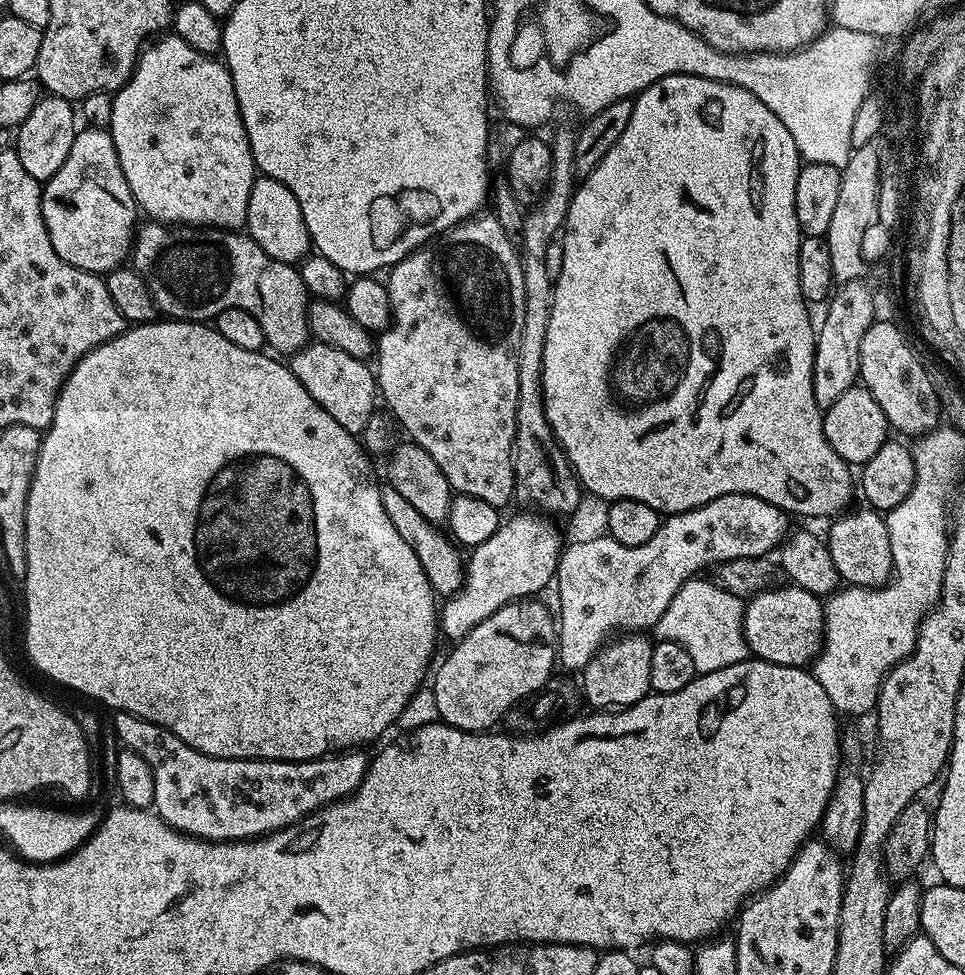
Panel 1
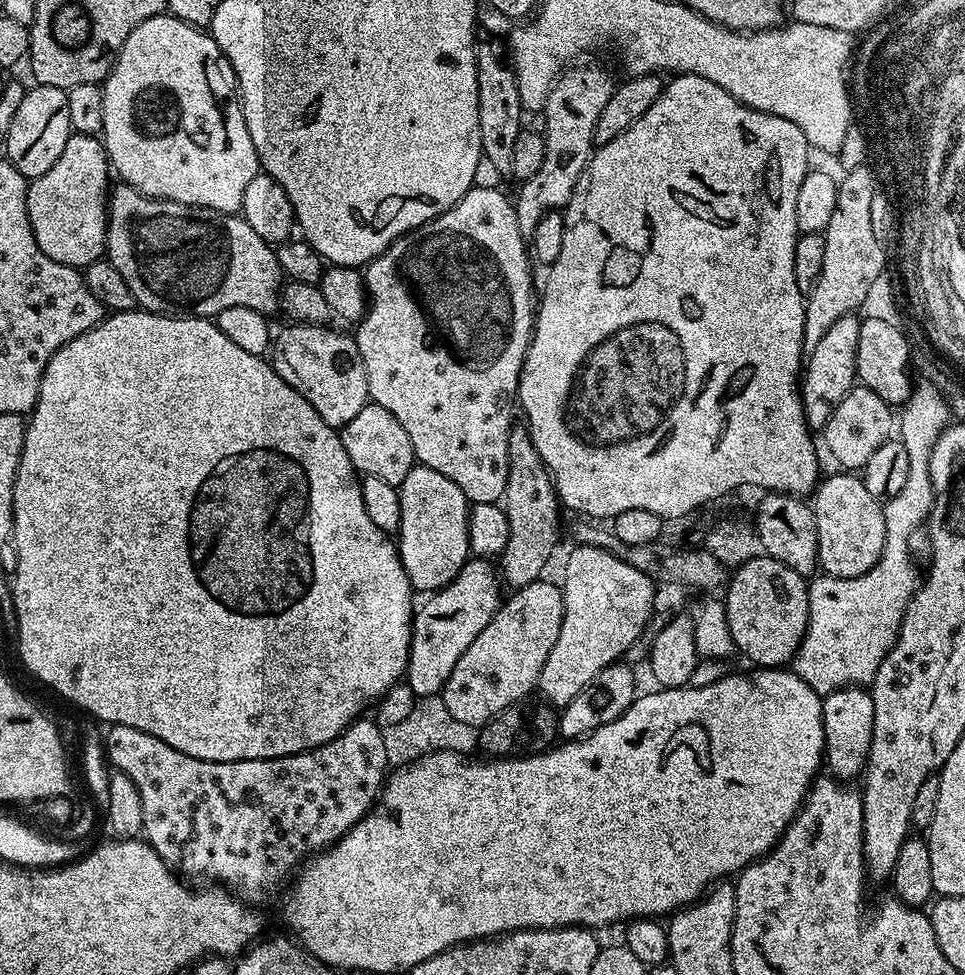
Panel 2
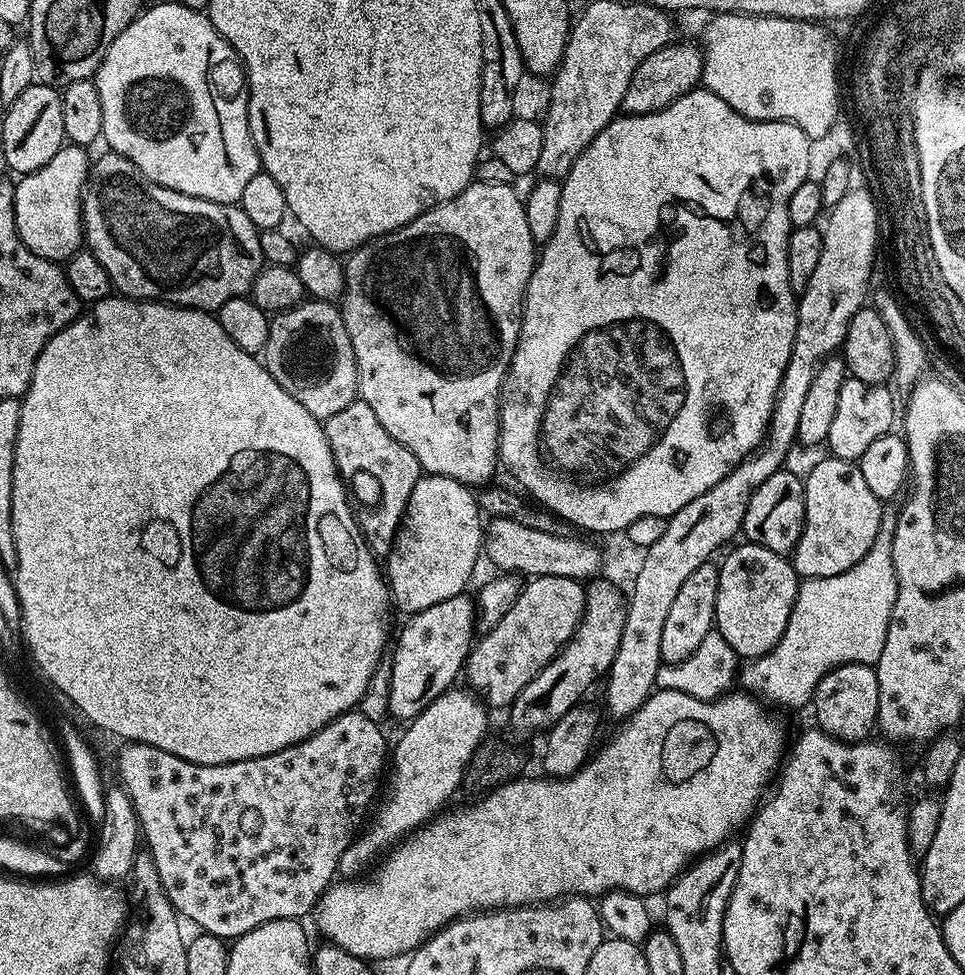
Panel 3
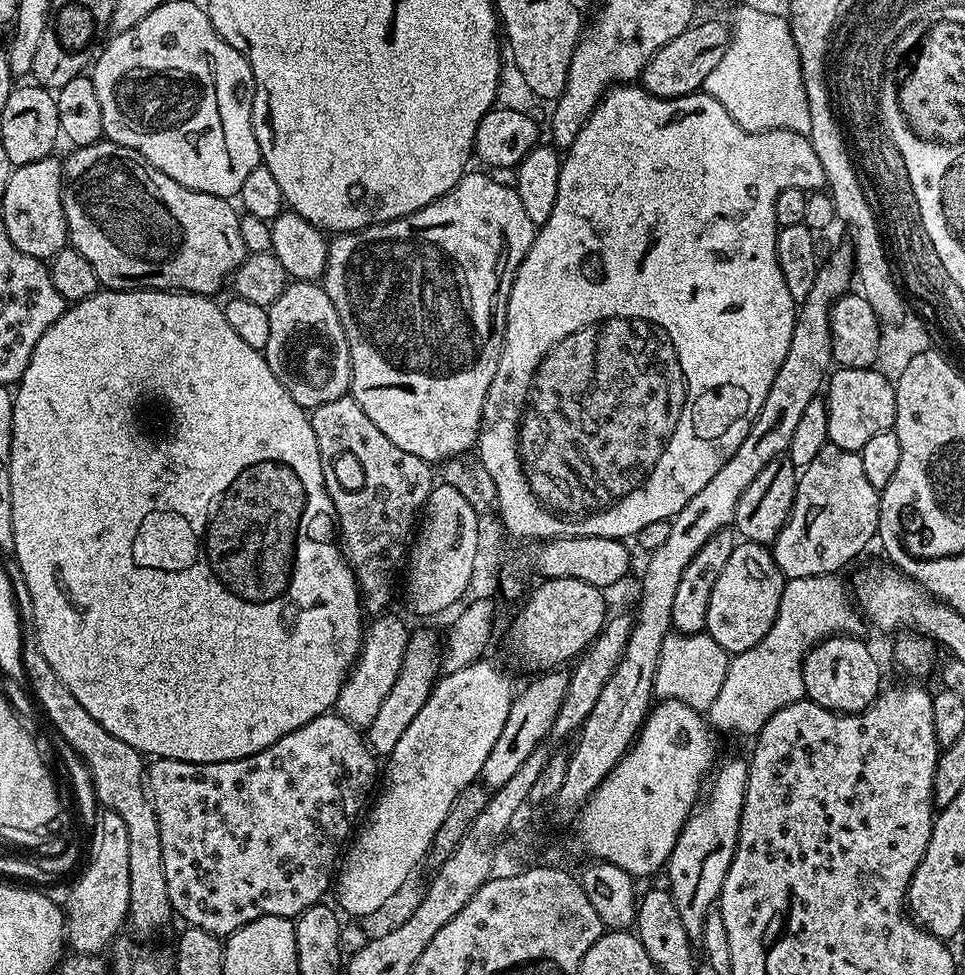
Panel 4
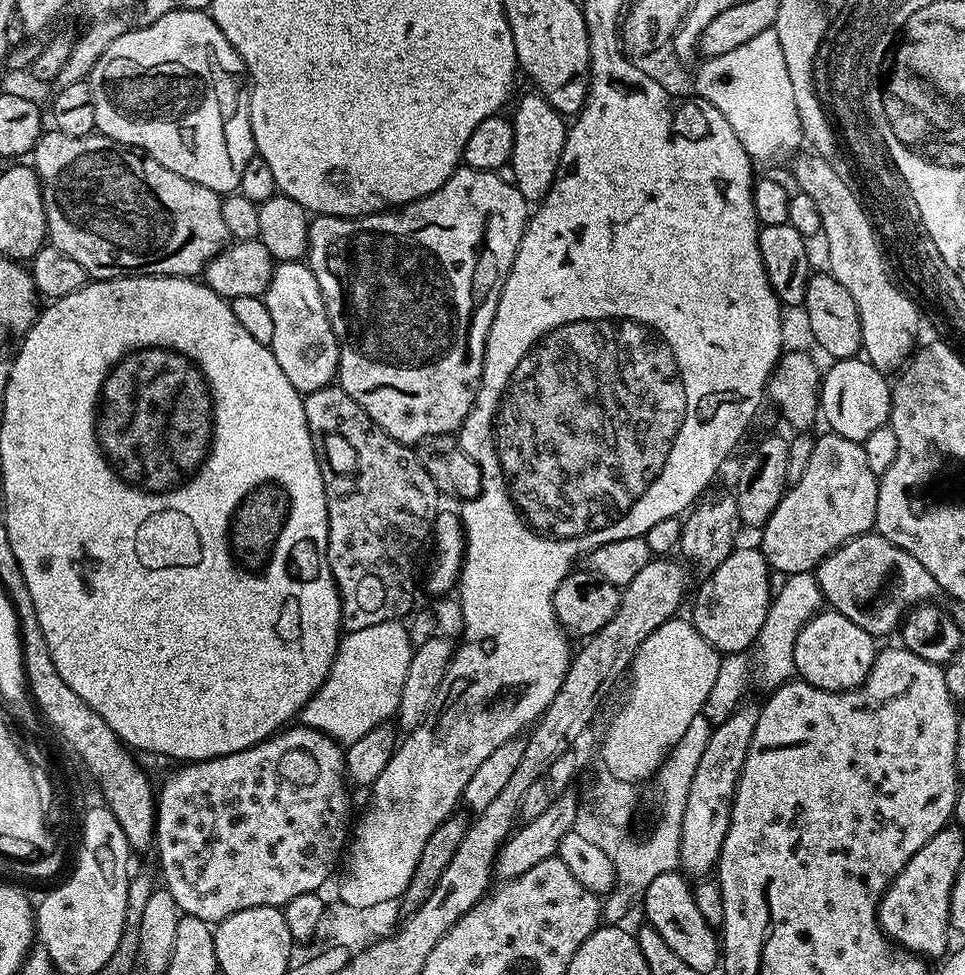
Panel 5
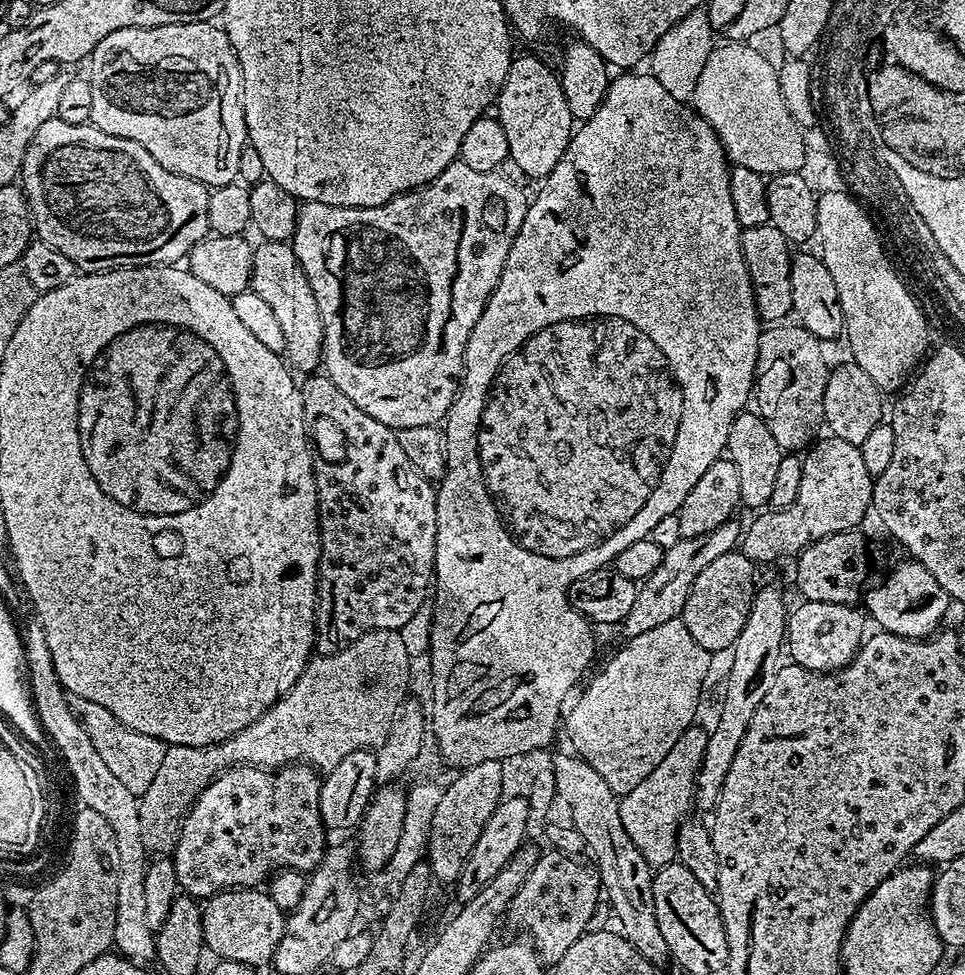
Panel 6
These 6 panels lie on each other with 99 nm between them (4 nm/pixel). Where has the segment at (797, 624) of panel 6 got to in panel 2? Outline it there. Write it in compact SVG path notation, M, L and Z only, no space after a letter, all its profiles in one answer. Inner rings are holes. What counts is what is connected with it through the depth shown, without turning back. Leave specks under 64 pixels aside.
M849 686L834 690L823 697L823 702L822 730L827 771L841 782L852 782L855 776L857 779L863 773L868 763L868 751L874 734L872 693L864 686Z

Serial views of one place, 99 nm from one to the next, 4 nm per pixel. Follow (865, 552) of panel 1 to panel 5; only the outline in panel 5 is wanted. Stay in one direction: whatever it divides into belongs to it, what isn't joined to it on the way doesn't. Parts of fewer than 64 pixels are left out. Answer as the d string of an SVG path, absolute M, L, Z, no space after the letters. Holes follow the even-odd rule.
M831 430L825 431L825 436L816 436L810 450L810 463L802 478L785 491L778 502L774 514L765 522L759 533L758 547L768 559L769 569L780 571L780 574L793 572L812 572L836 548L841 548L855 536L871 533L876 526L876 511L878 510L878 477L870 470L866 450L863 443L850 438L842 438Z

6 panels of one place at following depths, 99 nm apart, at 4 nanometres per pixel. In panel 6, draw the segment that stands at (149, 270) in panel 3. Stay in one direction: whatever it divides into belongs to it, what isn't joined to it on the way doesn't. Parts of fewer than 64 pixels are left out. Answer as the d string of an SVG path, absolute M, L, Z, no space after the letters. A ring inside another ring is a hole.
M51 120L42 122L38 126L38 132L32 138L29 146L25 150L25 160L22 162L19 179L22 181L24 195L28 197L28 210L32 217L35 235L42 242L54 246L54 250L66 254L70 262L81 273L89 272L113 272L119 268L151 268L153 266L176 266L187 257L194 246L198 246L203 240L207 240L210 235L208 226L208 211L210 210L209 187L207 184L198 182L194 178L186 178L182 174L174 174L162 166L147 150L142 150L138 142L130 142L126 138L118 138L114 134L106 134L98 130L96 125L89 122L87 124L71 124L61 120Z

